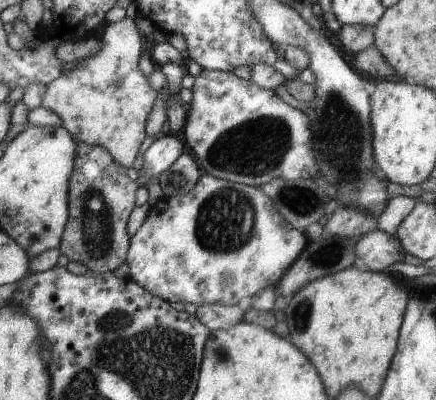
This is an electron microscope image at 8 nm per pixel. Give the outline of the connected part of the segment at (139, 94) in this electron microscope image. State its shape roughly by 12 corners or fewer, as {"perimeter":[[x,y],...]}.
{"perimeter":[[131,17],[47,85],[42,107],[127,170],[158,91]]}

